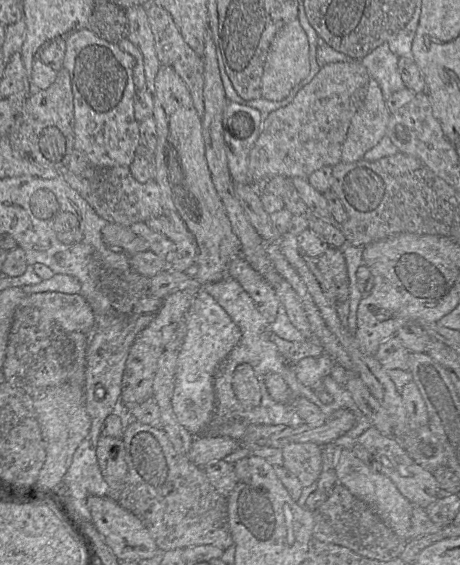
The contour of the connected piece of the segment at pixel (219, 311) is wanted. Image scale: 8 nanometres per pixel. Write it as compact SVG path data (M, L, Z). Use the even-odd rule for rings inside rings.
M198 290L193 302L184 318L184 336L177 357L174 390L171 399L173 412L178 422L185 427L194 437L196 436L223 436L235 440L259 441L258 438L269 437L272 434L284 430L285 425L261 425L252 424L243 419L235 419L221 425L213 424L213 413L215 408L214 378L221 363L241 339L239 327L232 321L225 310L216 300L203 290Z

